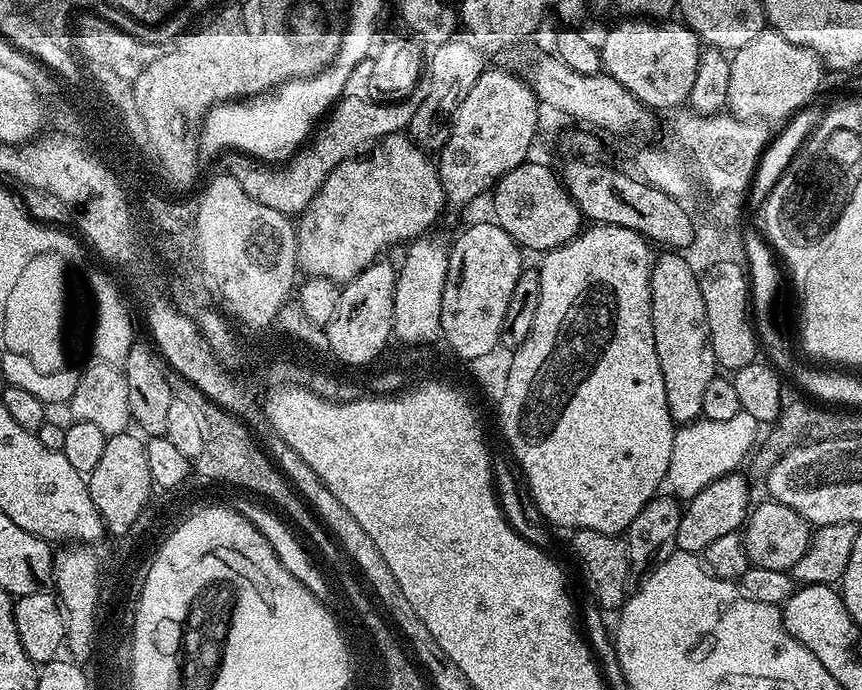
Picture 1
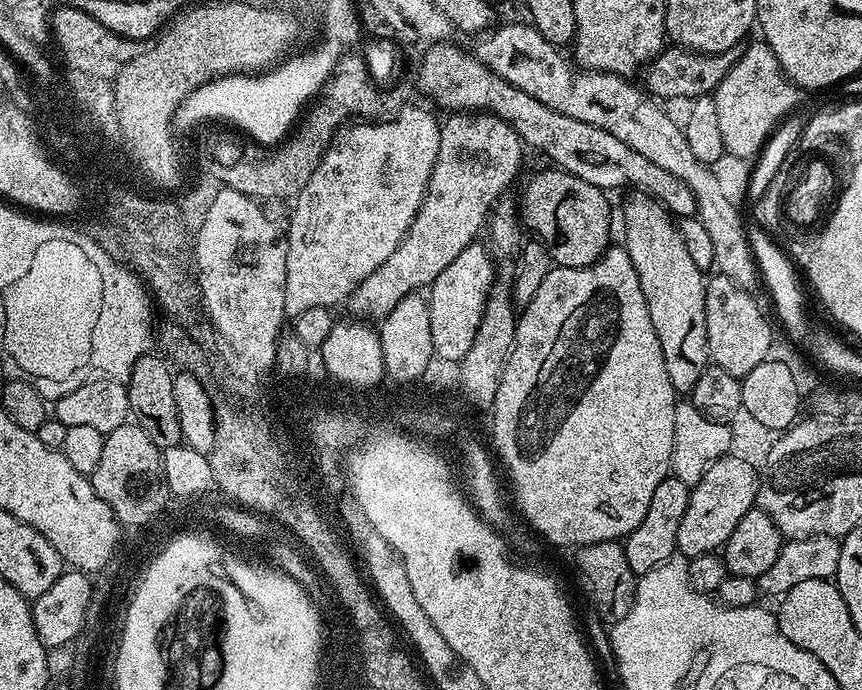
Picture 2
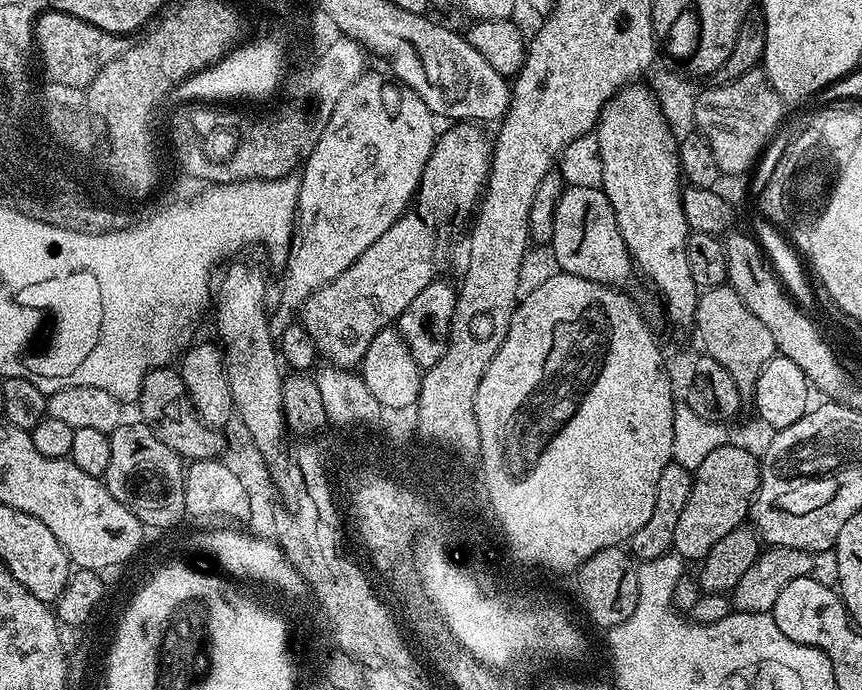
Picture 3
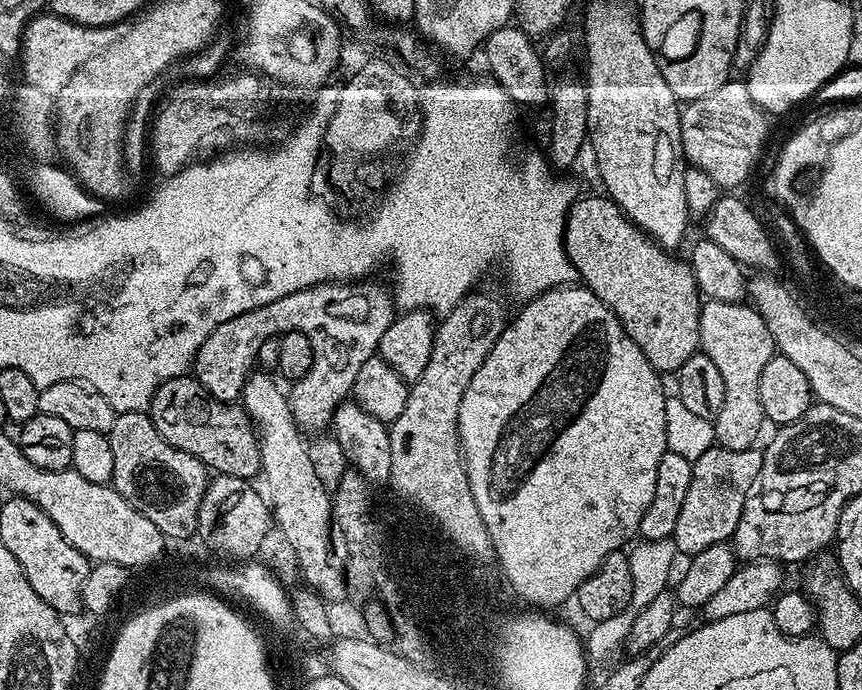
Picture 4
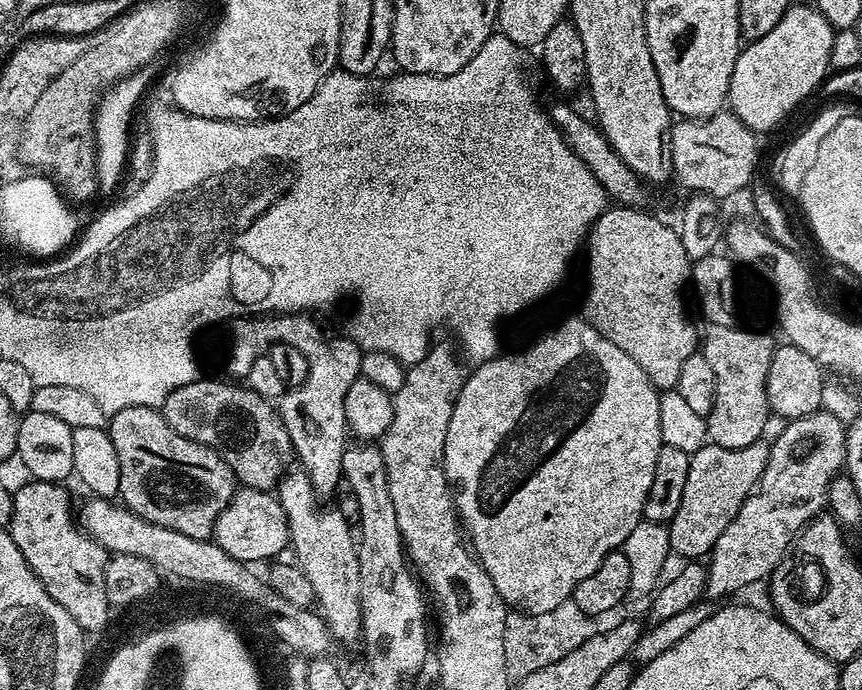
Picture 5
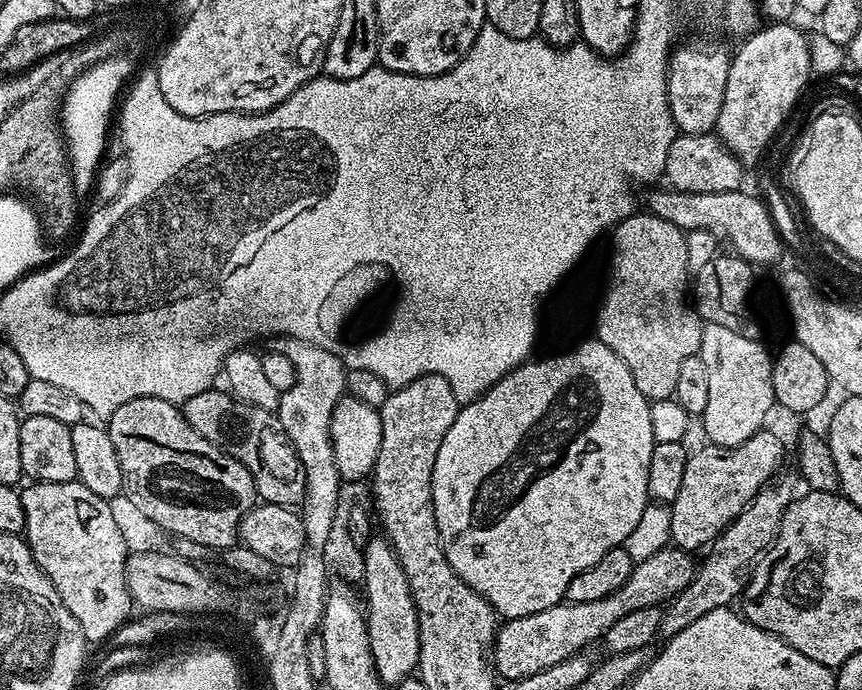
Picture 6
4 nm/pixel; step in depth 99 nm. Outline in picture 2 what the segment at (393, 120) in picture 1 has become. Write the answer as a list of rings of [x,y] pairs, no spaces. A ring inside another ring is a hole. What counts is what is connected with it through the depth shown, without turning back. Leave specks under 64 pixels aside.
[[[345,54],[287,139],[275,146],[265,147],[253,139],[245,138],[239,131],[220,132],[217,136],[206,137],[200,149],[194,153],[198,167],[203,175],[213,176],[221,186],[238,190],[257,201],[291,201],[306,186],[319,160],[343,125],[347,125],[353,118],[363,118],[369,122],[393,117],[409,103],[408,95],[412,92],[408,84],[400,84],[389,92],[379,90],[367,70],[363,55]]]

